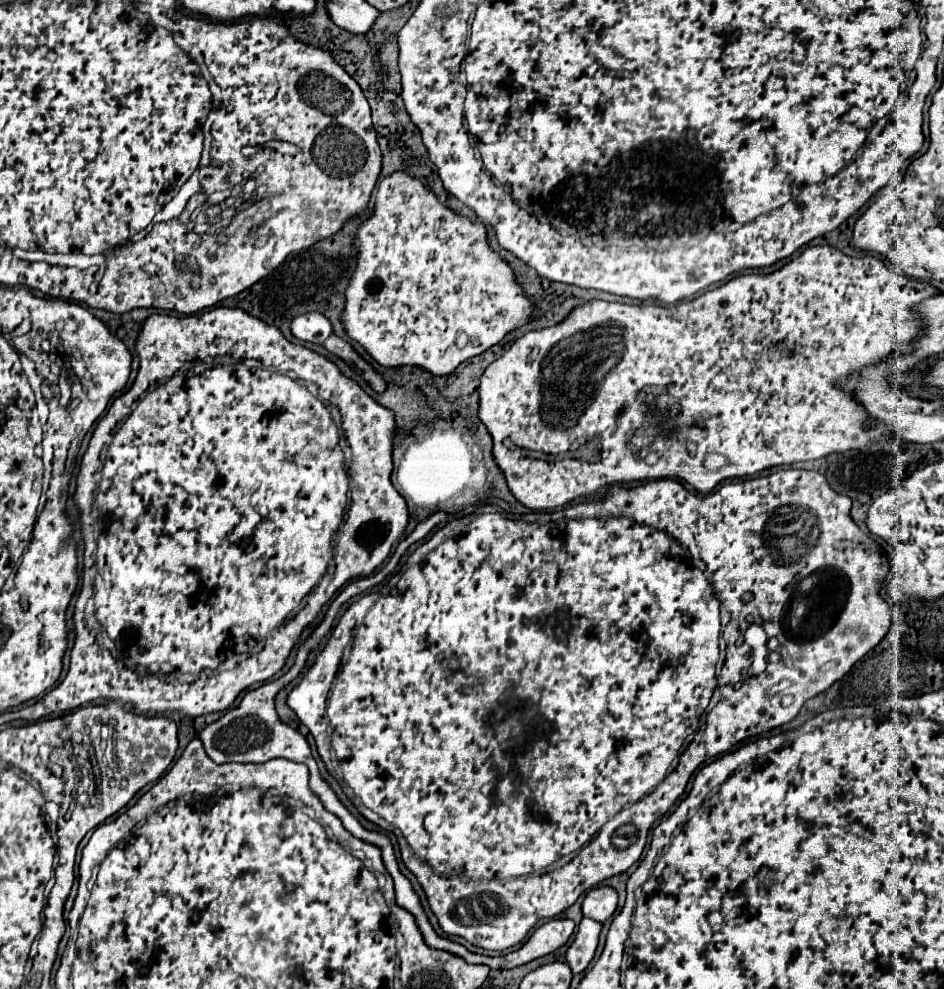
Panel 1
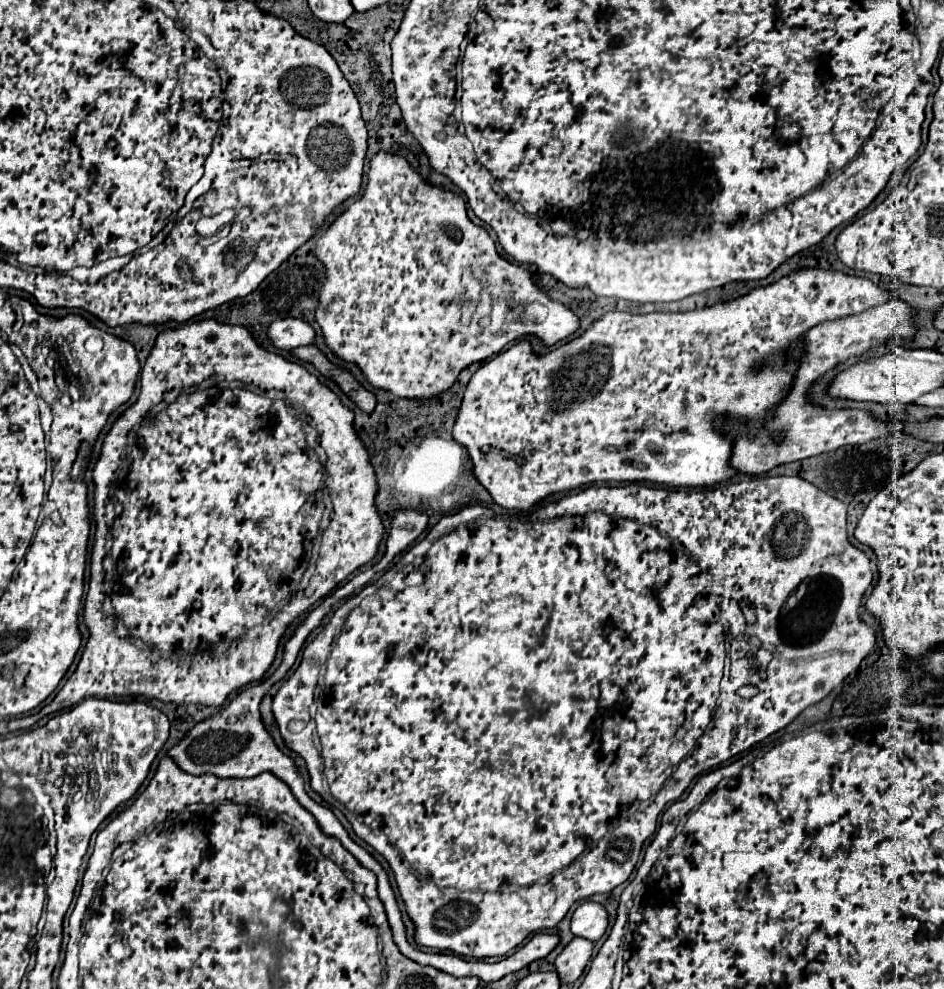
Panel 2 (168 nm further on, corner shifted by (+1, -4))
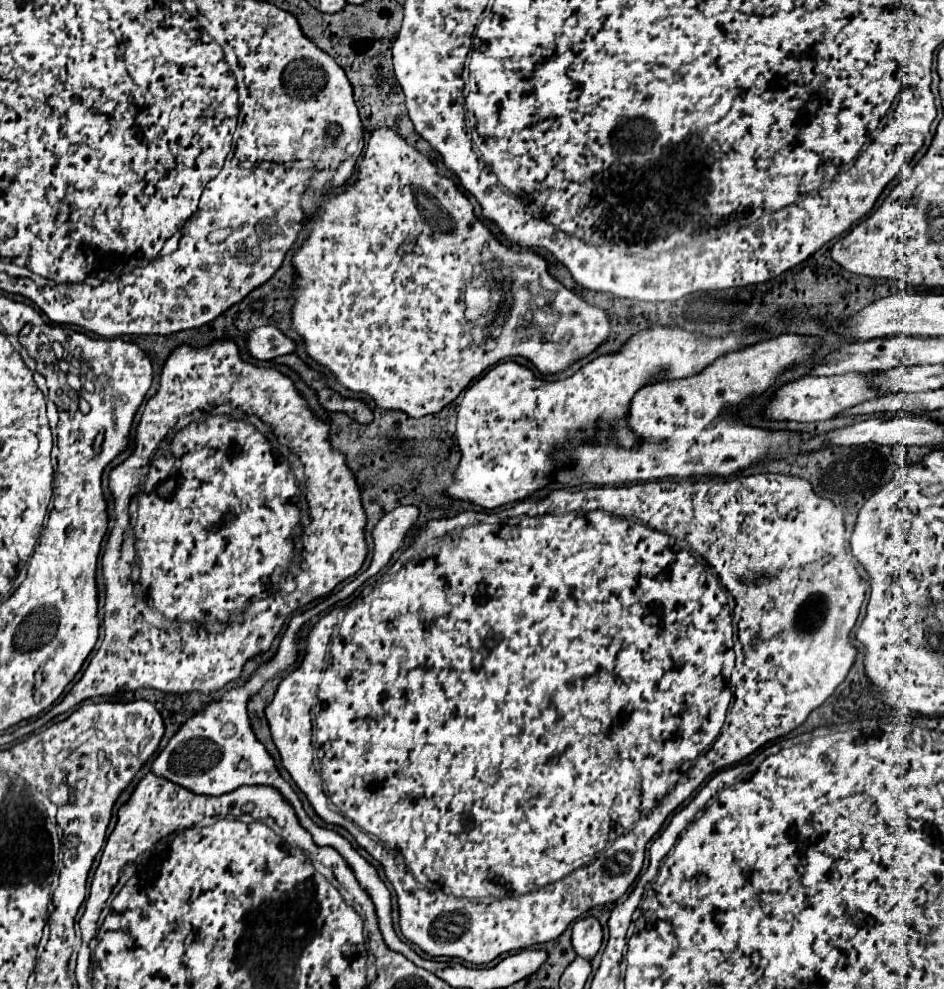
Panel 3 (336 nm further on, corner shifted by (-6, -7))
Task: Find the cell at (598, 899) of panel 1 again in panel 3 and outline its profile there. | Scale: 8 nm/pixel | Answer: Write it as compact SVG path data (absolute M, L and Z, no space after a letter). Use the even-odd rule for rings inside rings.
M596 917L578 919L572 927L574 953L586 961L592 961L602 945L602 927Z

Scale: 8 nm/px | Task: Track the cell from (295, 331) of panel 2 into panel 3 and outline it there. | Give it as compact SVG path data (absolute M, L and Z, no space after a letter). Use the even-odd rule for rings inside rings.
M256 327L246 333L246 351L258 361L270 361L294 351L294 343L276 327Z

